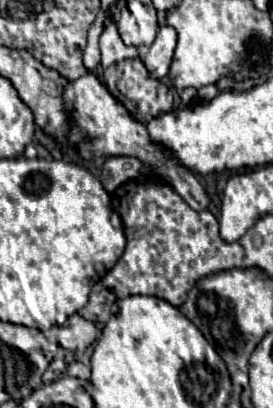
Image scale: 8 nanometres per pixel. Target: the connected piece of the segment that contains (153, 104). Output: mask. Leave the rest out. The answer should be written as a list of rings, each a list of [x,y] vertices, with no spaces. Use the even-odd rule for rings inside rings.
[[[140,57],[134,59],[126,59],[126,61],[118,61],[114,65],[110,65],[104,71],[104,83],[108,87],[108,91],[128,109],[128,113],[136,119],[142,121],[146,125],[146,121],[172,111],[172,93],[168,91],[168,87],[164,83],[160,83],[158,79],[152,79],[142,63]]]

